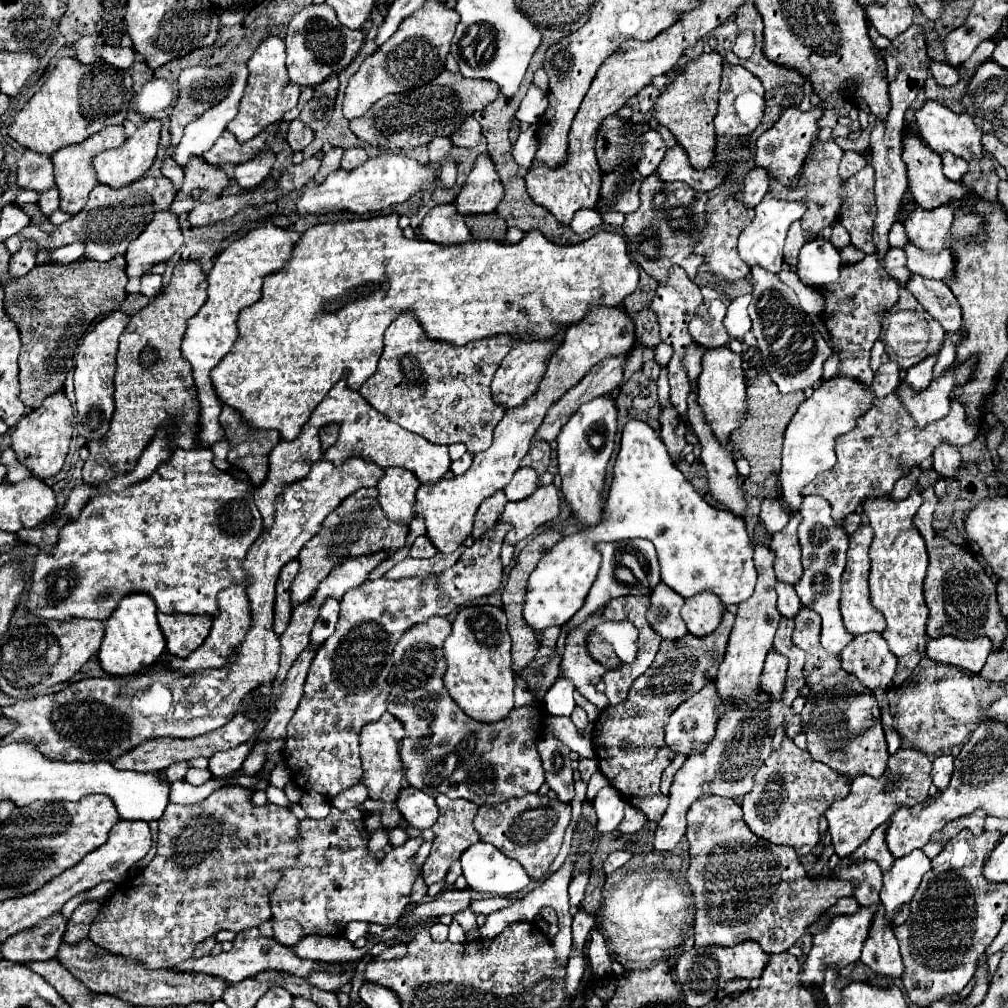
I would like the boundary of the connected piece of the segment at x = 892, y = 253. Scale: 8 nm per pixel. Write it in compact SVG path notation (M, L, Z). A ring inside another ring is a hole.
M888 249L886 257L884 257L884 269L900 285L906 285L908 283L908 277L912 275L908 271L908 267L906 267L906 257L904 257L904 251L902 249Z

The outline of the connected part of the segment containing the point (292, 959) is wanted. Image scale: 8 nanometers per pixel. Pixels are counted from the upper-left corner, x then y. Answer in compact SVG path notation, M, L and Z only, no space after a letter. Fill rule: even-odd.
M252 927L252 929L246 929L246 931L240 931L234 939L234 947L228 951L228 953L220 953L220 955L206 955L202 959L188 959L188 961L182 961L180 965L172 967L172 969L178 969L178 971L184 971L184 973L206 973L206 975L216 975L216 977L222 977L226 981L226 985L236 985L240 983L242 979L246 977L252 977L254 973L260 973L260 971L268 971L268 969L274 969L274 971L288 971L292 975L300 975L300 977L310 977L312 973L344 973L348 971L346 965L338 965L338 963L322 963L322 961L308 961L308 959L300 959L292 949L280 945L276 939L266 939L260 935L260 929L258 927Z

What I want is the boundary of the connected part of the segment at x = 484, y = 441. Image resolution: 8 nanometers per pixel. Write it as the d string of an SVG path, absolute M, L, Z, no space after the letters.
M400 315L384 333L384 351L378 363L376 373L360 387L360 395L382 415L386 415L396 425L404 427L410 433L422 435L430 443L436 445L452 445L464 443L470 453L484 451L492 445L494 427L504 415L504 409L496 409L492 405L490 383L500 365L500 361L512 349L512 337L492 337L486 341L470 341L468 345L444 345L436 341L428 341L424 331L414 315Z

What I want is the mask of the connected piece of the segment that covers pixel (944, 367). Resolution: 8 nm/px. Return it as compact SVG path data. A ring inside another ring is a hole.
M956 331L956 333L948 333L946 335L946 341L938 353L938 359L936 359L936 365L934 365L934 379L944 375L956 361L956 345L960 343L962 339L962 331Z

